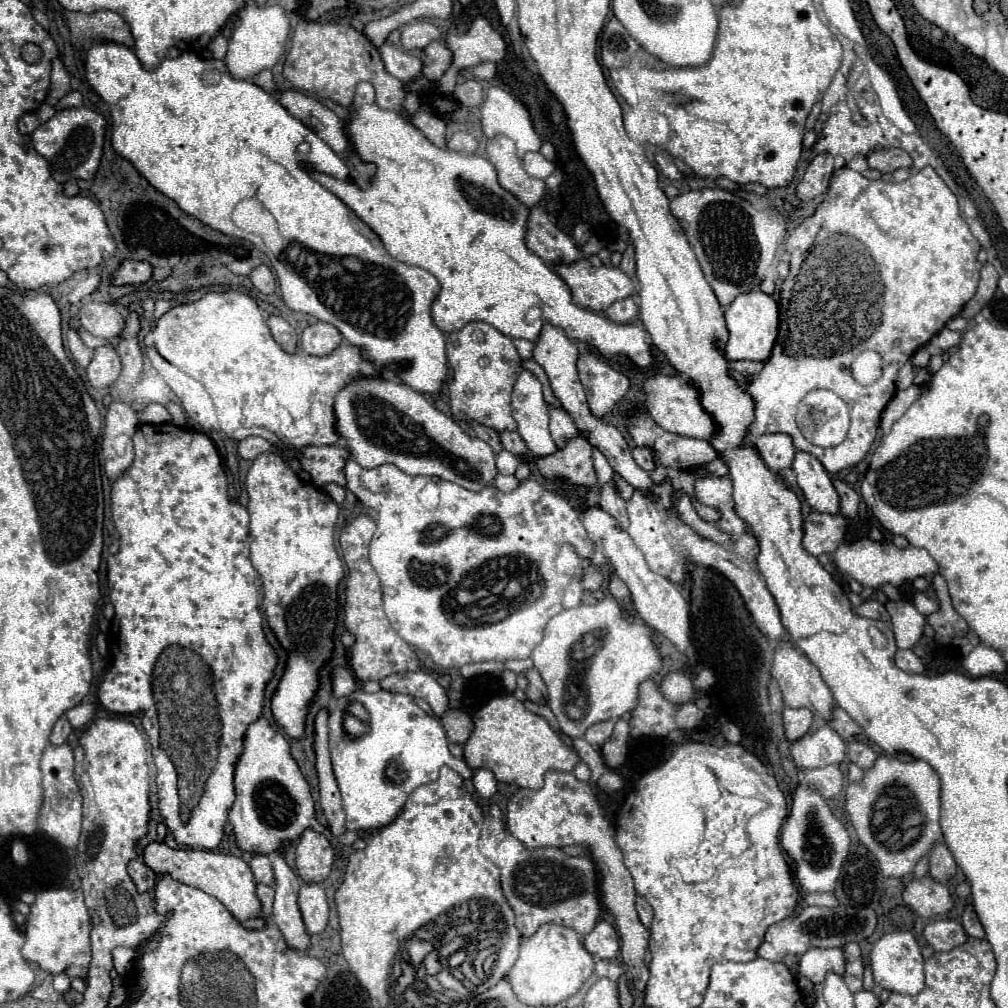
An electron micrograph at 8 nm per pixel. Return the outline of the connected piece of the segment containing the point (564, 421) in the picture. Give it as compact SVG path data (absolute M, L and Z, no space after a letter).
M551 408L549 414L551 414L551 424L549 424L549 428L551 428L551 436L553 436L555 444L561 448L561 446L567 444L567 440L575 438L575 436L579 434L579 430L577 430L573 418L571 418L565 410Z

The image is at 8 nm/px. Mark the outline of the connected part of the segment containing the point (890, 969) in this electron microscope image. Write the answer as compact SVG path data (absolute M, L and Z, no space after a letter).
M907 930L885 934L881 940L873 944L873 950L871 950L871 970L873 970L874 981L889 992L899 992L899 994L909 994L909 996L919 994L925 988L923 962L925 960L919 952L919 944L915 936Z

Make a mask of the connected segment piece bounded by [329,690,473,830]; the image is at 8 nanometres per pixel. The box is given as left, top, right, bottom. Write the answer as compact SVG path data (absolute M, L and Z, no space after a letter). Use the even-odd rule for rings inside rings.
M357 690L337 702L329 716L329 728L329 750L335 780L341 790L341 804L347 814L347 830L371 830L391 824L397 812L403 808L409 792L421 784L437 780L441 766L453 768L463 778L473 776L473 770L465 764L465 760L455 758L449 752L449 740L441 720L421 710L407 694L387 690L369 694ZM351 702L363 704L369 714L365 732L357 738L347 734L343 728Z

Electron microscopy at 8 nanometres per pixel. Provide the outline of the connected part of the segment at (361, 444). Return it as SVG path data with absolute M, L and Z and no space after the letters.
M377 374L375 378L359 376L351 380L335 396L335 430L345 438L345 448L353 460L363 468L377 468L383 464L395 464L405 474L439 476L441 480L455 482L467 490L481 490L491 484L497 474L495 454L491 446L479 438L471 438L453 418L439 412L423 394L411 390L403 382L391 378L389 374Z

